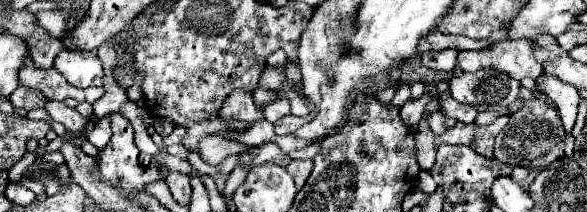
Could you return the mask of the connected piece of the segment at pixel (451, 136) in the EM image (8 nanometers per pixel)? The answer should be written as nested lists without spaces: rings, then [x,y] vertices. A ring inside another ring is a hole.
[[[498,117],[492,125],[480,127],[476,123],[456,123],[450,131],[444,135],[436,135],[434,139],[434,149],[440,145],[468,145],[472,147],[478,155],[486,159],[494,159],[494,137],[502,131],[502,127],[508,123],[508,117]]]

